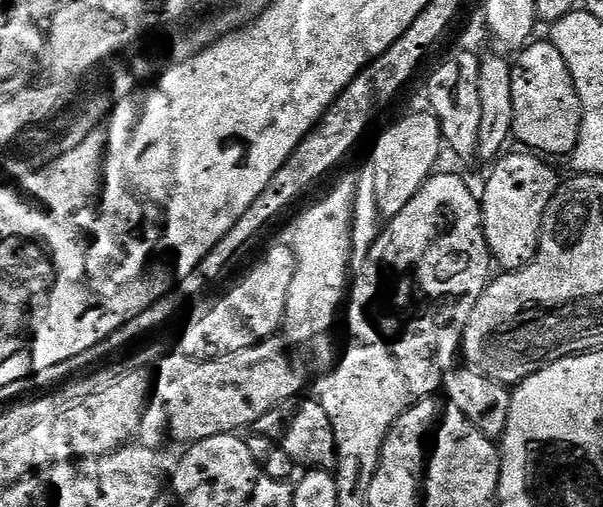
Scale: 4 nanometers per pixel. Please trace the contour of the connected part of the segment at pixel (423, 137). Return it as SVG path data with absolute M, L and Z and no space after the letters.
M430 111L411 113L391 125L375 141L375 190L380 214L390 219L397 216L403 208L421 191L421 187L436 172L435 164L445 153L443 126L438 117Z

